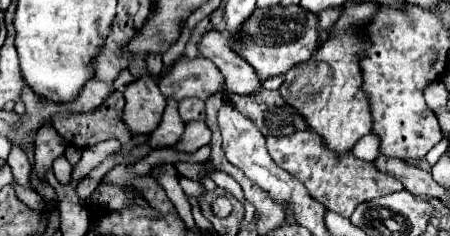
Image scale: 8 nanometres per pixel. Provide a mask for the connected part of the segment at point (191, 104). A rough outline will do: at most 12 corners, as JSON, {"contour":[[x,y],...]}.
{"contour":[[180,100],[178,112],[185,123],[204,120],[204,100]]}

